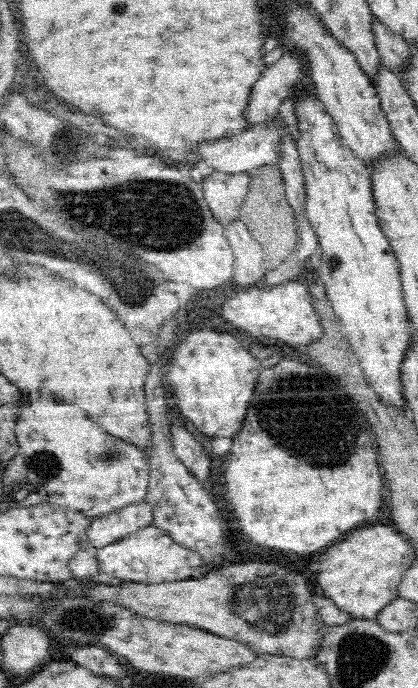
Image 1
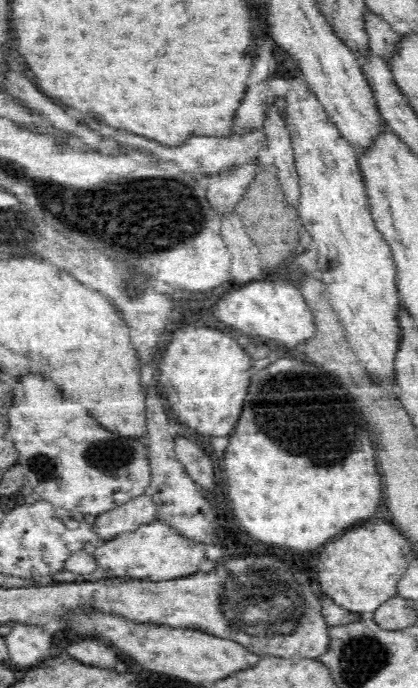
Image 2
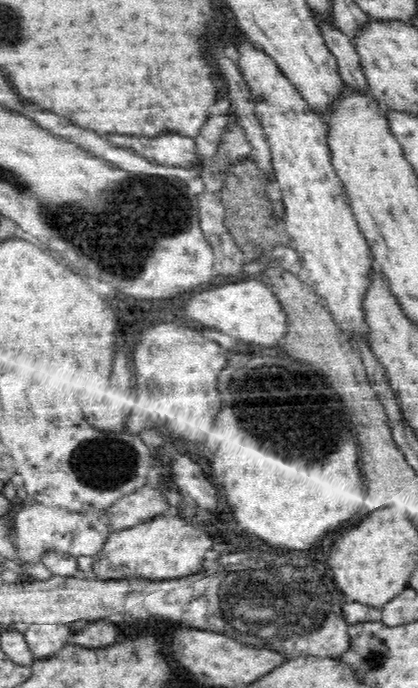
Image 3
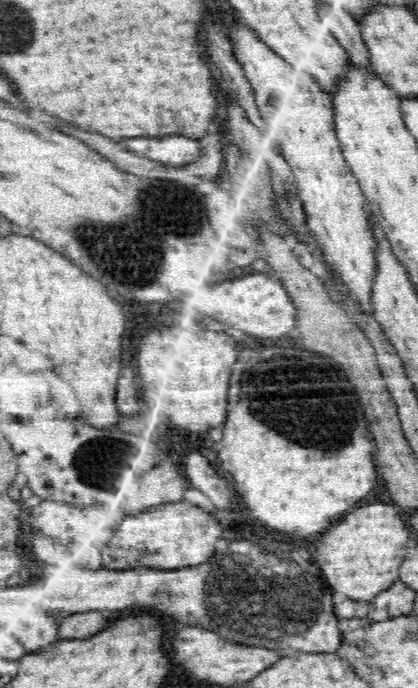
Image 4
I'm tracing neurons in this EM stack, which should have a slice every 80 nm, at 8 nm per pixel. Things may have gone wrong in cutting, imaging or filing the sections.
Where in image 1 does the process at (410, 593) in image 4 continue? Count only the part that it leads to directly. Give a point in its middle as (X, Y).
(400, 616)

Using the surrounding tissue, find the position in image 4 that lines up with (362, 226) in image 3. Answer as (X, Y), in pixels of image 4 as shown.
(379, 220)

